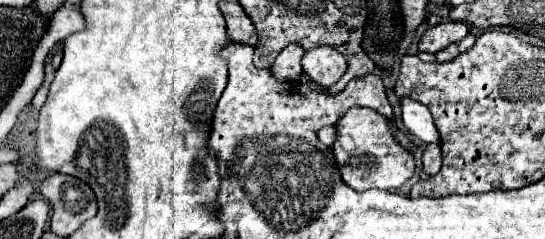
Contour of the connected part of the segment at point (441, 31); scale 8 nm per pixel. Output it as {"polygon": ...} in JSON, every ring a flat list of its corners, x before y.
{"polygon":[[445,21,439,23,431,29,427,29,419,41,419,51,427,51,427,53,437,53,441,49,445,49,447,45,463,39,463,35,469,33,469,27,461,21]]}

